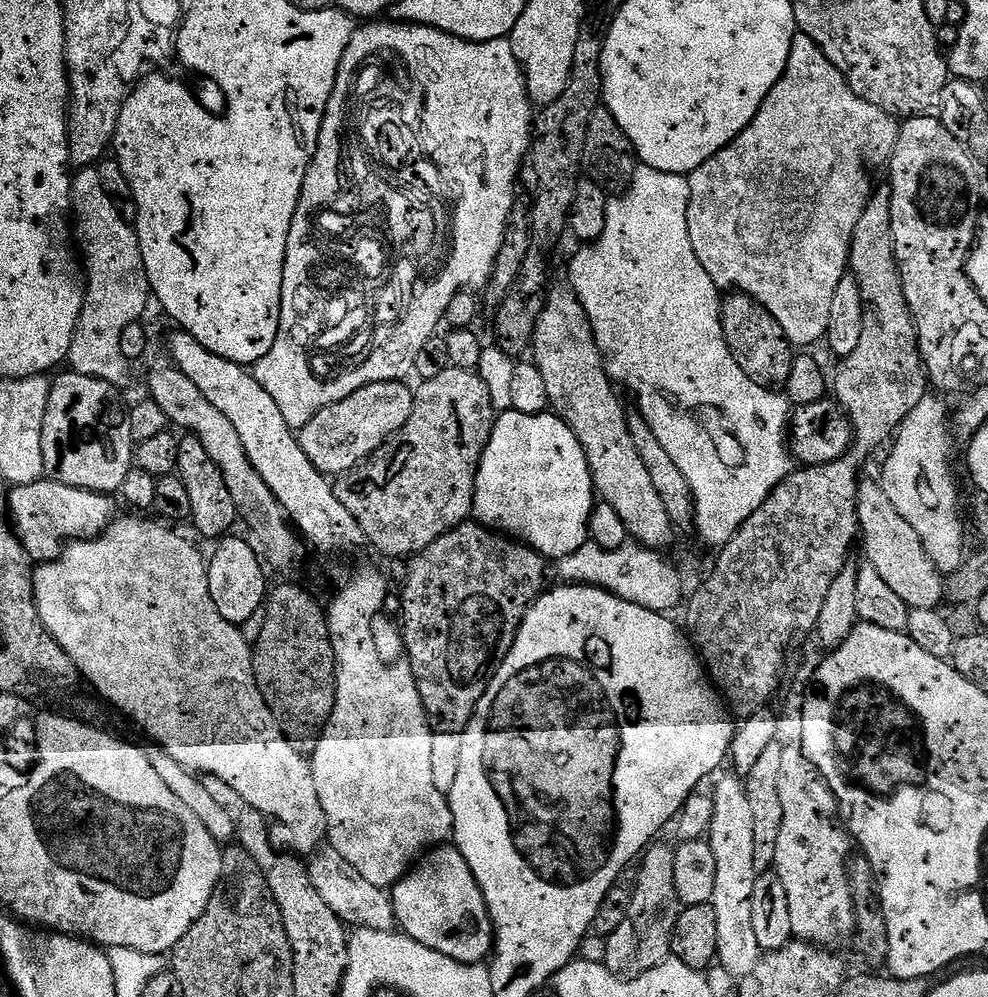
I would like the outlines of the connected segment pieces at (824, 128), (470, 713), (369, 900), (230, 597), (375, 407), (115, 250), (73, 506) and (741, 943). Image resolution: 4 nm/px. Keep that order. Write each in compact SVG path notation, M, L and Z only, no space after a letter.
M797 31L792 38L790 58L786 62L786 70L782 78L766 94L758 114L738 134L738 138L730 141L725 148L718 150L714 158L710 158L698 170L694 170L688 177L690 186L690 206L687 207L687 229L690 231L690 246L694 246L694 254L698 254L698 262L702 262L702 270L710 274L710 278L721 290L735 290L744 292L754 298L782 326L789 342L795 346L799 340L808 340L813 346L819 345L827 337L828 323L830 322L830 306L834 299L834 290L838 290L838 282L849 271L848 255L852 249L854 230L858 226L858 218L866 210L869 200L874 195L874 183L868 177L868 168L875 164L887 165L892 158L892 151L898 142L901 121L880 110L878 106L871 105L866 99L854 94L854 90L847 84L846 78L835 68L833 62L826 58L826 54L819 49L814 40L806 34Z
M465 522L454 530L442 534L442 538L430 542L430 546L426 546L420 552L417 552L407 561L407 564L408 573L404 576L404 648L408 651L406 663L412 670L412 677L416 679L416 689L422 698L424 712L428 715L428 722L433 729L436 732L463 733L478 710L478 702L482 702L482 694L486 694L488 681L500 669L506 654L510 654L510 650L516 641L516 635L519 634L524 621L524 615L544 595L546 591L544 583L548 580L548 572L550 576L550 564L545 557L529 548L527 544L517 542L515 539L493 529L485 528L479 522Z
M331 846L321 847L307 861L307 865L310 882L314 882L314 888L318 894L322 894L326 906L330 906L330 910L334 910L334 914L338 914L345 925L353 929L393 931L396 915L391 895L385 889L366 882L366 878L362 878L362 874L358 874L358 870L354 870L354 866L350 866L350 862L346 862L346 858L338 855Z
M236 534L221 539L217 544L220 545L217 546L216 553L208 560L210 598L214 598L214 606L218 606L218 614L222 614L226 622L240 626L253 617L256 610L265 607L270 591L270 583L264 577L265 565L257 549L252 549L246 541L239 540Z
M387 380L386 382L374 382L370 386L362 386L362 390L354 390L354 394L350 394L350 398L342 398L342 402L334 402L330 406L326 406L322 410L318 410L310 418L310 422L306 422L304 428L299 429L298 439L300 441L300 448L306 450L306 458L310 458L310 462L314 462L314 466L319 472L324 473L325 476L329 478L335 478L341 476L343 472L349 472L354 466L358 466L366 457L372 456L374 450L378 450L385 444L388 439L395 436L396 433L402 430L402 426L406 426L406 422L410 418L412 413L412 406L414 403L414 392L410 387L407 388L407 383L401 382L399 380Z
M99 167L82 168L73 175L70 216L74 221L74 240L86 273L86 287L82 314L70 342L67 363L71 371L110 382L117 390L123 389L133 368L126 354L122 354L122 330L141 319L140 315L147 310L152 296L136 229L129 221L128 224L124 221L120 208L121 205L106 194Z
M47 478L33 484L15 485L8 498L15 534L37 565L57 560L69 542L95 540L108 529L117 515L116 504L112 501L115 499L111 495L87 492Z
M731 775L722 777L716 784L716 792L712 796L714 818L706 839L714 850L714 862L718 866L711 903L718 922L716 960L730 974L743 978L751 974L754 966L758 966L762 955L758 934L754 934L752 909L758 869L754 858L754 809L745 781L739 775Z

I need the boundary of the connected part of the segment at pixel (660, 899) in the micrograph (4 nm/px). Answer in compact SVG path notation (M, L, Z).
M656 842L643 853L640 877L632 888L632 905L628 922L615 936L607 937L602 955L604 963L615 976L631 978L641 976L663 964L673 955L672 932L678 926L682 905L674 884L674 864L676 853L670 847Z

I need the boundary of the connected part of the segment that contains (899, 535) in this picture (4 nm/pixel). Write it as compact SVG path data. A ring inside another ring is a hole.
M861 479L858 490L858 516L860 540L863 544L867 563L878 571L886 586L906 602L912 610L915 608L939 609L945 599L945 577L936 569L936 563L926 554L918 530L910 526L899 513L897 506L886 494L879 481Z

